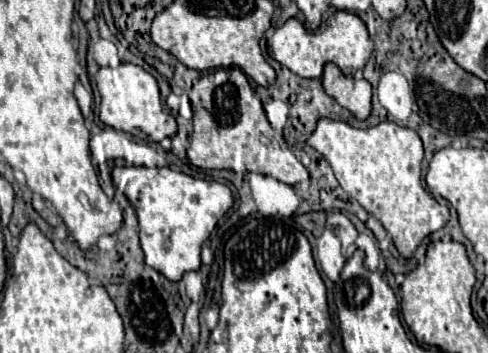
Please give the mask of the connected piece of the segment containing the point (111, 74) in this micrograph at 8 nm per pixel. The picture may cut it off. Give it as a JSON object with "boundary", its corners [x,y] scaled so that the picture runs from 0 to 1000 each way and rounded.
{"boundary":[[[246,178],[238,195],[205,190],[205,201],[197,207],[197,241],[209,275],[205,320],[201,320],[209,348],[242,371],[258,371],[295,399],[332,399],[336,388],[361,382],[357,331],[332,314],[328,252],[320,224],[291,190],[270,178]]]}

